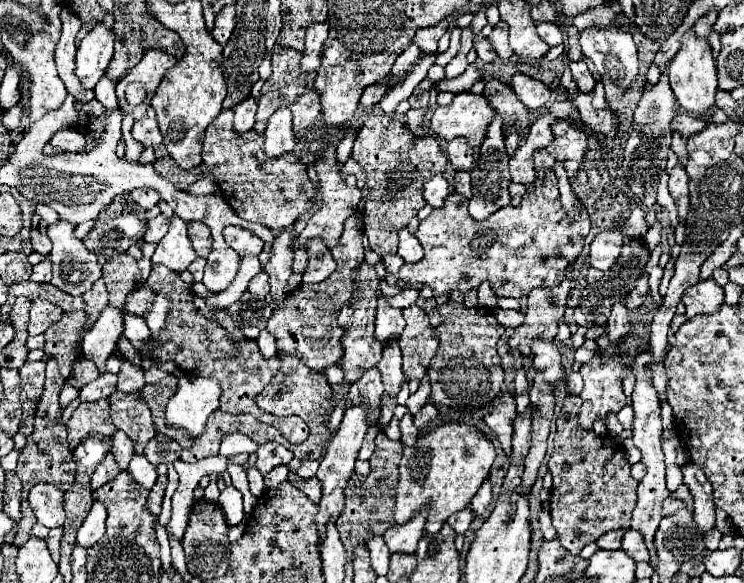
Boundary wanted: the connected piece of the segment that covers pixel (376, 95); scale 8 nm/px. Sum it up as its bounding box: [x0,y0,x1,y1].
[359,84,387,104]

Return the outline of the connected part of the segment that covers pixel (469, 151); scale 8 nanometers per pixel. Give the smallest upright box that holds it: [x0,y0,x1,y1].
[447,138,473,170]

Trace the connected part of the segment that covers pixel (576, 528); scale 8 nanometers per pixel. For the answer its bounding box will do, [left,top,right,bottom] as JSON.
[549,396,637,554]

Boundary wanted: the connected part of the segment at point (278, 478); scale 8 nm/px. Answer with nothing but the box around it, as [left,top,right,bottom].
[265,466,289,488]

